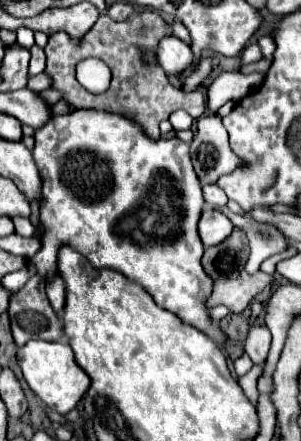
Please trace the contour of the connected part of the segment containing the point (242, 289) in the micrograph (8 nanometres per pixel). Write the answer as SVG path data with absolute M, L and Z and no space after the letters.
M232 231L232 235L228 239L224 239L224 243L216 245L216 247L208 247L204 251L202 257L202 267L204 271L214 279L214 291L208 299L208 307L216 307L216 305L226 305L232 313L242 313L250 301L266 287L270 287L274 283L274 275L268 273L256 273L250 275L244 271L244 263L248 261L248 239L244 239L244 231Z

